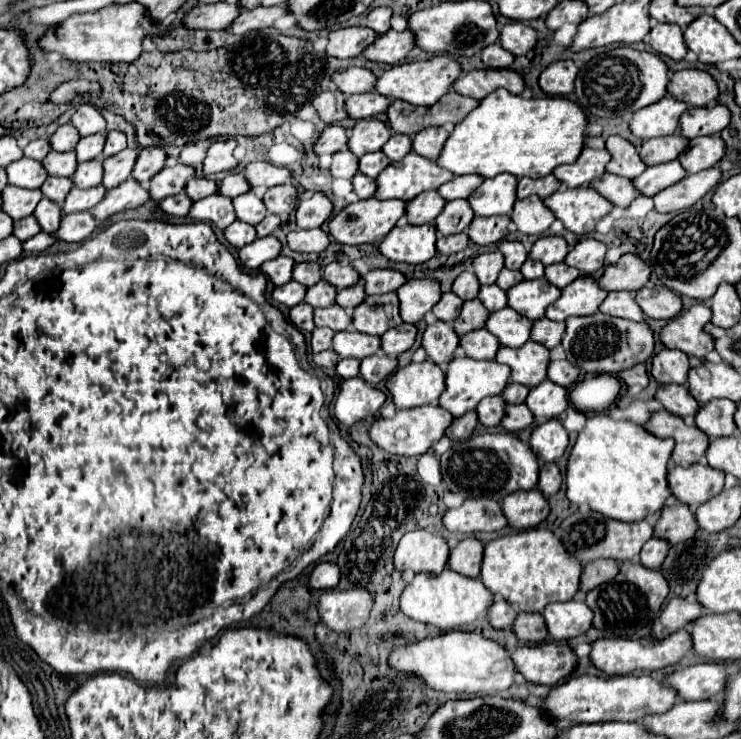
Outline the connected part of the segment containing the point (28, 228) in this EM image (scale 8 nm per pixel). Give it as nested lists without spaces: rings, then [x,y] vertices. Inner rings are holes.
[[[26,216],[24,220],[16,220],[16,222],[14,222],[14,232],[12,232],[12,234],[14,234],[20,242],[24,242],[24,240],[36,236],[38,232],[40,232],[40,224],[36,222],[36,218],[34,218],[34,216]]]

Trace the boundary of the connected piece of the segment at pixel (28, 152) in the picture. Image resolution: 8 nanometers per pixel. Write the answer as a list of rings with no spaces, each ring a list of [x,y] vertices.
[[[34,140],[24,148],[24,156],[32,158],[32,160],[42,160],[48,152],[50,152],[48,140]]]

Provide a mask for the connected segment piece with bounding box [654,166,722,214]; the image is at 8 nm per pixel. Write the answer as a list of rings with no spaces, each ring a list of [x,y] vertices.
[[[714,166],[714,168],[708,168],[698,174],[690,174],[690,176],[682,178],[674,186],[670,186],[668,190],[662,190],[660,194],[654,196],[656,212],[666,214],[666,212],[678,212],[678,210],[690,208],[710,188],[714,188],[720,182],[720,176],[722,176],[722,172],[718,170],[718,166]]]

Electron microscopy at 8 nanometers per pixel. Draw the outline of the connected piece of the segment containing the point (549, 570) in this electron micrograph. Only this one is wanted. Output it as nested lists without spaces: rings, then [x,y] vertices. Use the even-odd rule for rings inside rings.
[[[530,528],[484,544],[480,572],[482,584],[492,594],[500,594],[518,612],[540,612],[552,602],[572,600],[578,592],[580,574],[580,562],[576,562],[576,558],[568,558],[560,540],[546,528]]]

